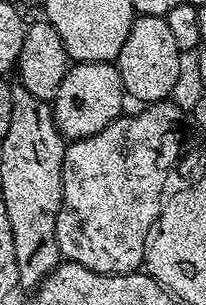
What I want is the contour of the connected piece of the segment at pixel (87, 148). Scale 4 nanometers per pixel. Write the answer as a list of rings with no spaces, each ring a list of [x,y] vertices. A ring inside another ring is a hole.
[[[172,101],[149,103],[139,110],[137,115],[129,119],[121,117],[114,120],[96,135],[67,144],[63,172],[64,196],[61,211],[57,215],[58,249],[67,262],[82,265],[94,273],[131,275],[141,270],[148,240],[160,218],[164,182],[180,151],[180,135],[176,132],[180,111]]]

